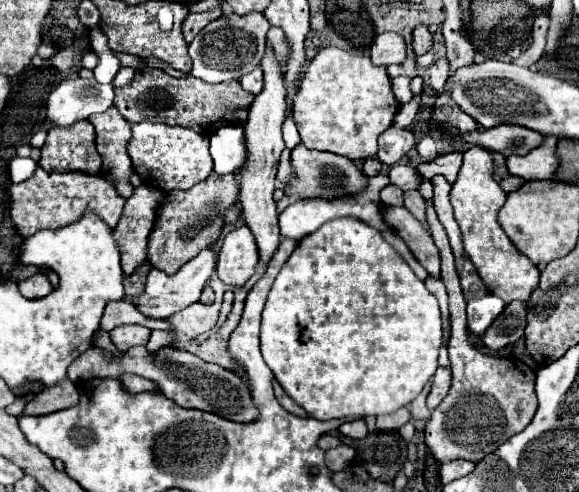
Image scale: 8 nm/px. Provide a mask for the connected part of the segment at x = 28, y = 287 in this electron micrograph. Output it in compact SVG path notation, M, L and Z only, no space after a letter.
M40 272L34 274L32 278L20 282L18 288L20 288L20 294L24 294L24 298L28 298L28 300L44 298L44 296L48 296L54 290L52 284L50 284L50 280L48 280L48 276L40 274Z

